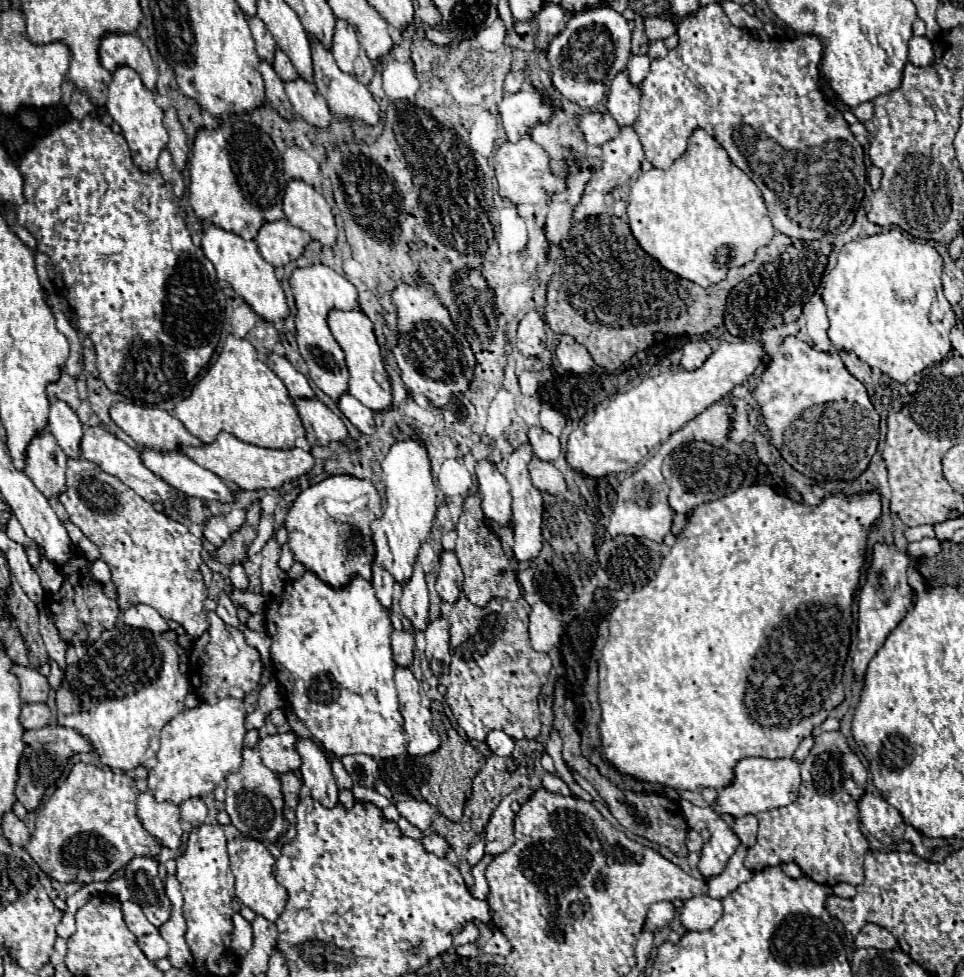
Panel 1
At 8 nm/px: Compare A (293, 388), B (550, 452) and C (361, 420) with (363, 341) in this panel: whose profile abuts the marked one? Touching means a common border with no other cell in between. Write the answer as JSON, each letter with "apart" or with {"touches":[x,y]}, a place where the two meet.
{"A":"apart","B":"apart","C":{"touches":[360,402]}}

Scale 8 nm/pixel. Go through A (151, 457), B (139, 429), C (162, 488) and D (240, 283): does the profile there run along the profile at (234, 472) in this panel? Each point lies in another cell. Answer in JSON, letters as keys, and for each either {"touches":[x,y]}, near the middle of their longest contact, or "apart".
{"A":{"touches":[206,468]},"B":{"touches":[190,445]},"C":"apart","D":"apart"}

